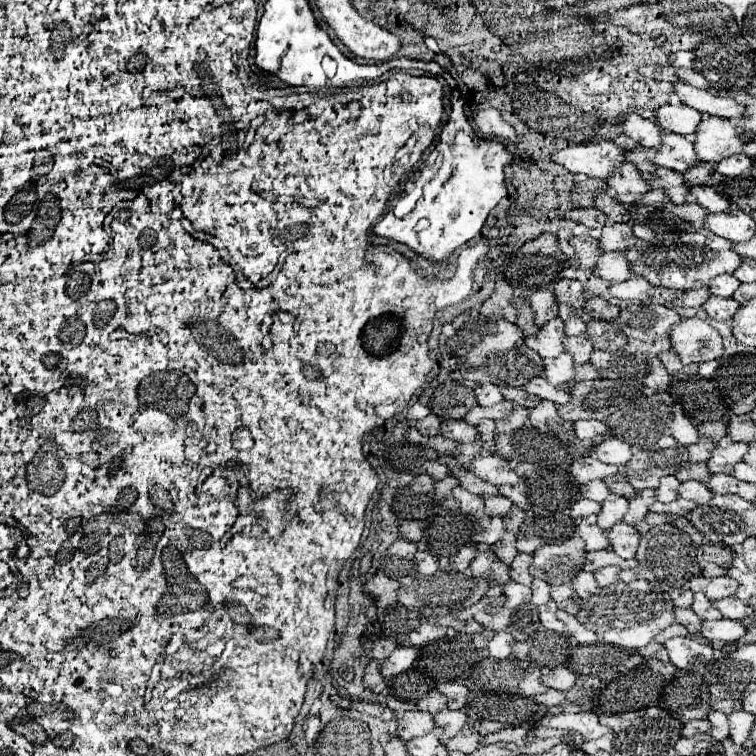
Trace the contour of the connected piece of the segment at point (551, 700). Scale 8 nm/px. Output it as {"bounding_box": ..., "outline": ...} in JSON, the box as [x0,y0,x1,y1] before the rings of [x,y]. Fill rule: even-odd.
{"bounding_box":[534,689,566,709],"outline":[[[549,689],[544,694],[536,695],[534,700],[538,704],[546,705],[546,707],[554,709],[554,707],[562,707],[562,705],[564,705],[564,701],[566,701],[566,698],[562,691]]]}

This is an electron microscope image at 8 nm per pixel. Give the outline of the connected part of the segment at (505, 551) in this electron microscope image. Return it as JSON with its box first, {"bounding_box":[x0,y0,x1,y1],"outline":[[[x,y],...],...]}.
{"bounding_box":[490,533,518,565],"outline":[[[506,533],[502,537],[502,541],[496,543],[496,545],[492,545],[490,549],[498,555],[500,561],[504,561],[506,565],[512,565],[514,557],[518,555],[518,551],[516,551],[516,535],[514,533]]]}

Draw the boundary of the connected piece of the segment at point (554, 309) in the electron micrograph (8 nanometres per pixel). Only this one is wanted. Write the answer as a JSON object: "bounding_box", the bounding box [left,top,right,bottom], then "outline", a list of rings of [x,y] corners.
{"bounding_box":[528,291,558,327],"outline":[[[534,291],[530,297],[528,297],[532,309],[536,311],[536,325],[542,327],[546,321],[554,319],[558,315],[558,301],[554,297],[552,291]]]}

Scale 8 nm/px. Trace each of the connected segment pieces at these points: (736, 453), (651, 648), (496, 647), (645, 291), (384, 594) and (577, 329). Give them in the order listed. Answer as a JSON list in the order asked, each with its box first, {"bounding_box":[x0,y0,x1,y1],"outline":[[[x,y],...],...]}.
[{"bounding_box":[706,443,750,475],"outline":[[[730,443],[728,447],[716,447],[714,457],[710,457],[710,463],[706,463],[706,465],[712,473],[734,475],[734,465],[738,461],[742,461],[748,447],[750,447],[748,443]]]},{"bounding_box":[638,643,670,663],"outline":[[[650,643],[650,645],[646,645],[644,649],[640,649],[638,651],[642,657],[646,657],[646,659],[660,659],[660,661],[664,661],[664,663],[668,663],[670,659],[668,659],[668,651],[666,651],[666,647],[664,645],[660,645],[660,643]]]},{"bounding_box":[488,631,514,659],"outline":[[[500,631],[500,633],[494,633],[494,637],[490,639],[488,643],[488,649],[490,649],[490,655],[496,657],[496,659],[506,659],[512,655],[512,647],[514,647],[514,639],[510,633],[506,631]]]},{"bounding_box":[610,275,654,301],"outline":[[[640,275],[638,277],[632,277],[630,281],[626,283],[616,283],[610,287],[610,293],[616,297],[616,299],[636,299],[636,301],[648,301],[652,299],[652,293],[654,293],[654,285],[650,285],[646,279],[642,279]]]},{"bounding_box":[364,573,400,608],"outline":[[[378,573],[364,585],[364,593],[368,593],[370,597],[376,599],[376,605],[379,608],[387,608],[396,603],[396,597],[400,583],[394,579],[390,579],[384,573]]]},{"bounding_box":[564,317,586,335],"outline":[[[570,317],[564,321],[568,335],[582,335],[586,333],[586,321],[582,317]]]}]

